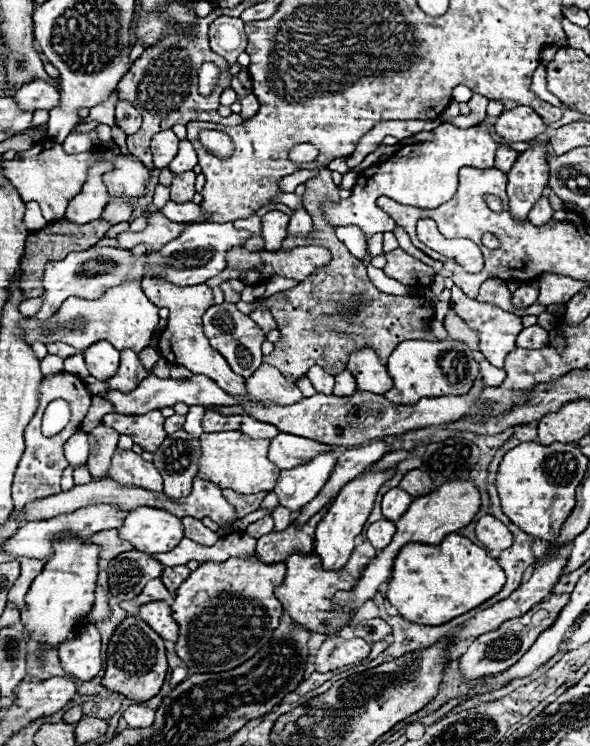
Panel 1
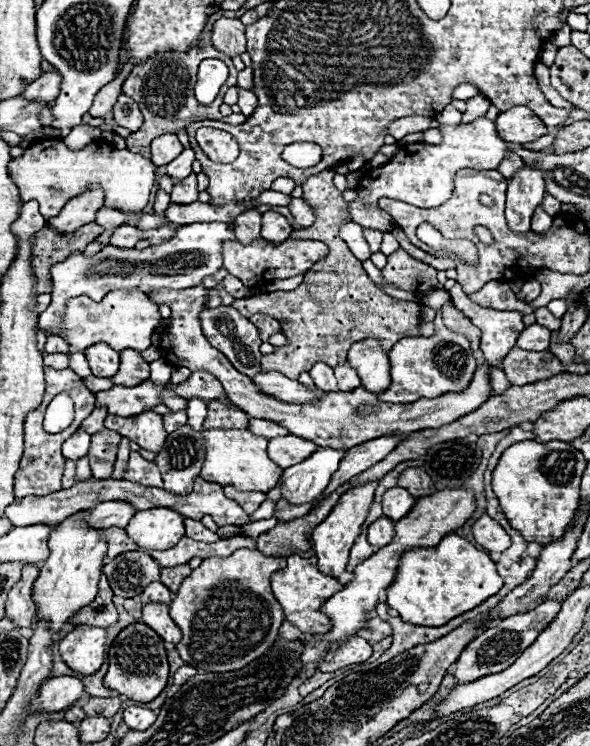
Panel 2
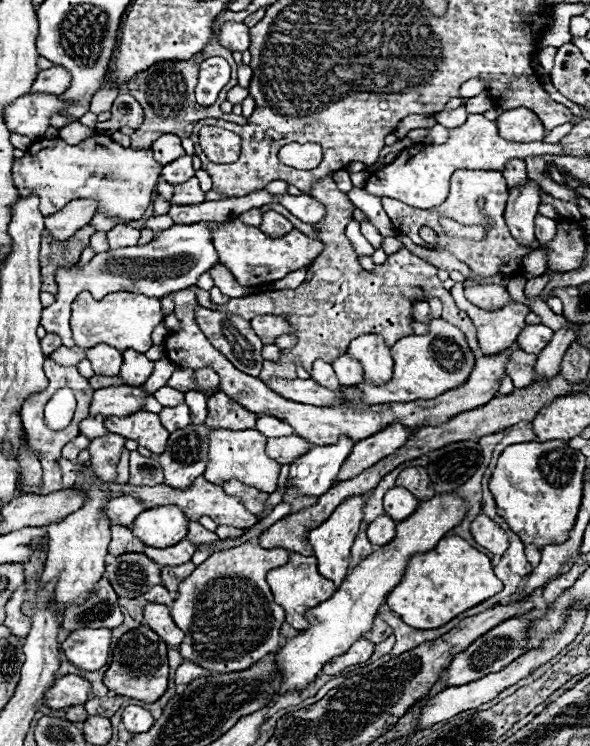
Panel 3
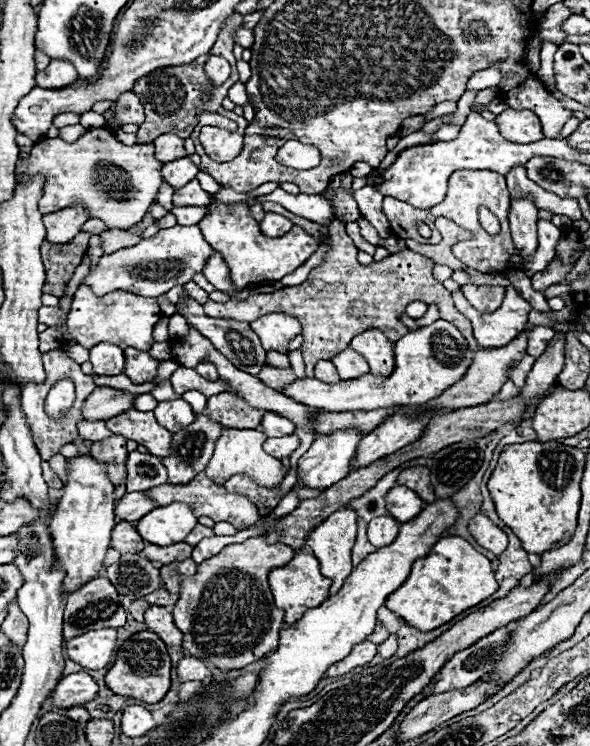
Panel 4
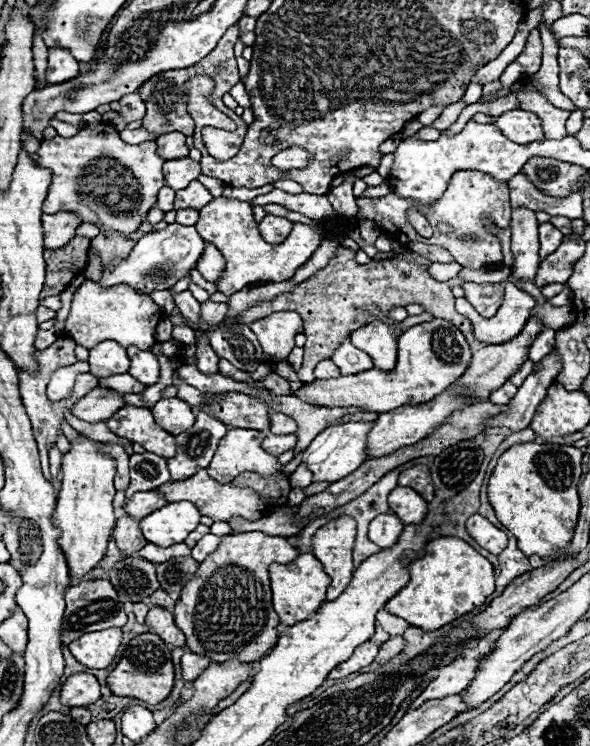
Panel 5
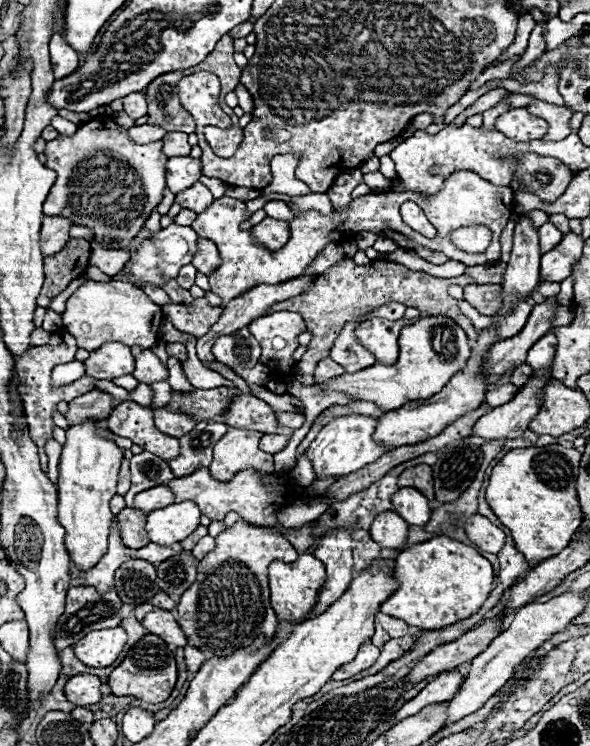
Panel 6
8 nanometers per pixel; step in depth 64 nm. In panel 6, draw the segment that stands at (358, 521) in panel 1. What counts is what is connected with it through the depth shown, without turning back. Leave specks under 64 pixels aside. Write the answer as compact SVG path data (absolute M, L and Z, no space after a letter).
M348 528L328 530L320 536L314 556L324 562L328 580L318 594L316 608L310 616L316 616L320 610L326 610L338 596L346 592L352 582L352 534Z

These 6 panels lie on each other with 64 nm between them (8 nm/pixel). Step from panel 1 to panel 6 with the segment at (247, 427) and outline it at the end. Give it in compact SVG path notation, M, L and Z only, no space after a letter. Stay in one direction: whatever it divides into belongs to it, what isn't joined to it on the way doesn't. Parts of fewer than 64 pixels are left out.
M280 412L278 422L280 422L280 428L298 430L304 424L304 416L298 416L298 414L292 414L292 412Z

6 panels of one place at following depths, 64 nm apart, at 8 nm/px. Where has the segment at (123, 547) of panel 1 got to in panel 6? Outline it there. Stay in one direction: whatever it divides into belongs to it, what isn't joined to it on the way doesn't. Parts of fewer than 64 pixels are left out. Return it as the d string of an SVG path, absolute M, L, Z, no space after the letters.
M124 508L120 514L118 514L118 526L120 526L120 538L122 538L122 544L132 548L132 550L138 550L142 546L146 546L150 540L146 538L146 530L144 530L144 524L146 524L146 516L132 510L132 508Z

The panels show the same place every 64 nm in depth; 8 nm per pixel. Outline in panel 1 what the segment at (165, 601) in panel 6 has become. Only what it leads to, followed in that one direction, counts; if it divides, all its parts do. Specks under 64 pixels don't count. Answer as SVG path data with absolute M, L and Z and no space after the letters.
M160 578L150 580L143 588L142 592L136 596L136 602L138 602L138 604L147 604L158 600L167 602L172 600L172 594L162 583Z

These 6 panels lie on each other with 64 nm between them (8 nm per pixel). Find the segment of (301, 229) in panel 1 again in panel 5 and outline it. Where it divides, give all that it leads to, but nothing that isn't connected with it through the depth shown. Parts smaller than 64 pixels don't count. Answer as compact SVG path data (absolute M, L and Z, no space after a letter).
M272 190L264 196L256 196L250 204L252 206L266 206L266 204L282 204L284 208L292 210L292 212L300 212L304 216L308 216L314 222L322 222L322 220L334 220L336 212L332 208L332 204L328 202L326 196L312 196L312 194L288 194L282 190Z

